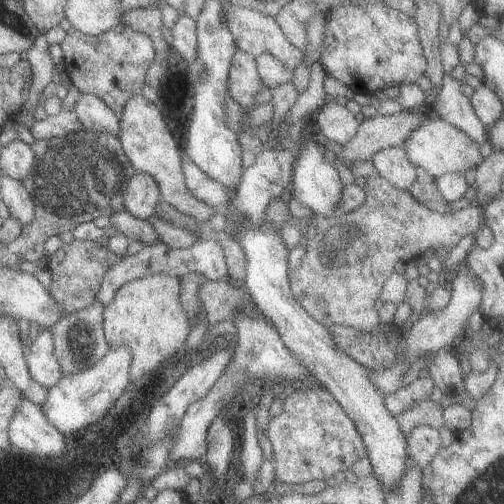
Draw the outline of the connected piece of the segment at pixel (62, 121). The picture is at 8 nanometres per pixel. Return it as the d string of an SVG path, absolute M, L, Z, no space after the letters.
M62 109L56 116L48 116L44 120L34 119L30 132L38 140L50 140L52 138L64 138L66 134L82 129L82 124L73 111Z

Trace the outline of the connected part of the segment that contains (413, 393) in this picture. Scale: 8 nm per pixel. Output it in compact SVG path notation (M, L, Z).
M430 376L418 378L397 392L386 395L383 401L384 407L394 416L400 415L414 404L428 398L434 387L434 382Z

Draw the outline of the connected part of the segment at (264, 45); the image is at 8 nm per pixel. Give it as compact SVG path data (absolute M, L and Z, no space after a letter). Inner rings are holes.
M228 3L226 9L223 10L223 20L228 28L229 34L235 39L236 47L252 57L256 58L263 53L270 53L274 56L285 68L296 69L304 58L304 52L297 47L288 43L284 34L279 31L278 24L274 17L263 15L259 11L246 9L239 5Z

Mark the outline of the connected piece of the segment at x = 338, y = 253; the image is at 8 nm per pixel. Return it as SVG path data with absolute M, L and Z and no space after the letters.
M377 173L367 180L363 189L365 202L357 210L350 213L339 212L332 217L313 216L310 222L316 227L316 237L305 242L306 254L300 266L288 275L294 299L311 318L326 328L343 325L370 333L376 326L380 326L375 302L384 282L395 272L395 265L399 261L405 264L428 248L435 252L439 248L447 248L450 252L463 237L476 233L483 224L483 207L475 202L464 209L440 213L421 205L408 192L389 185Z

